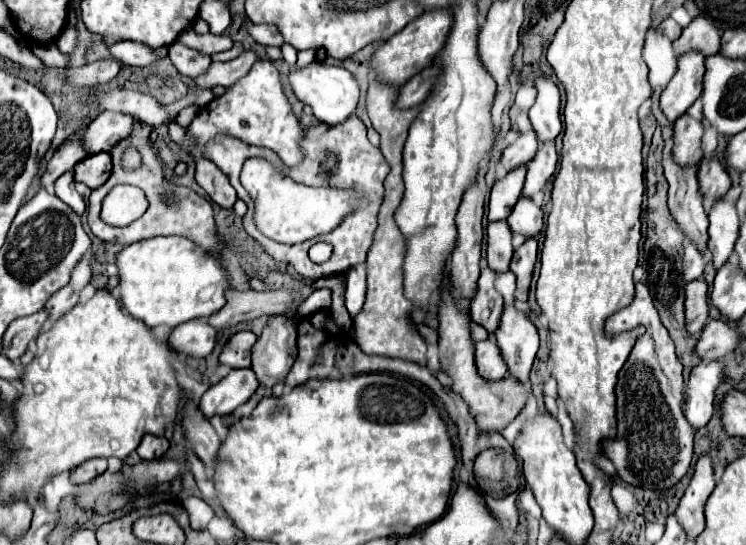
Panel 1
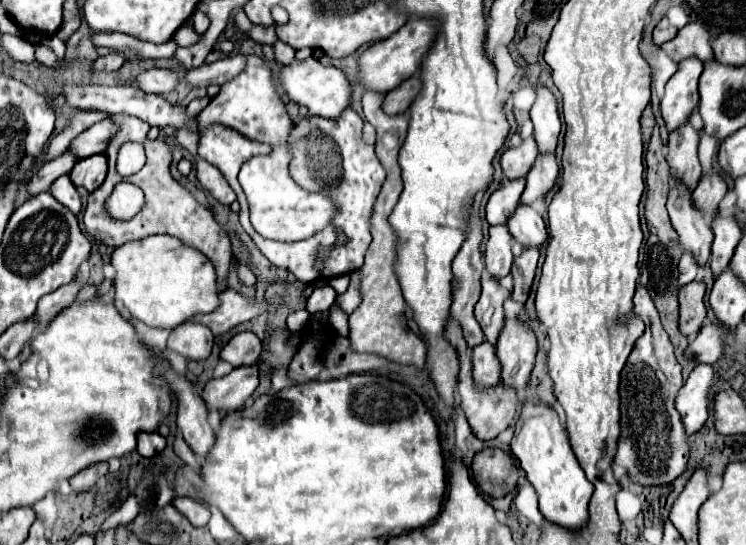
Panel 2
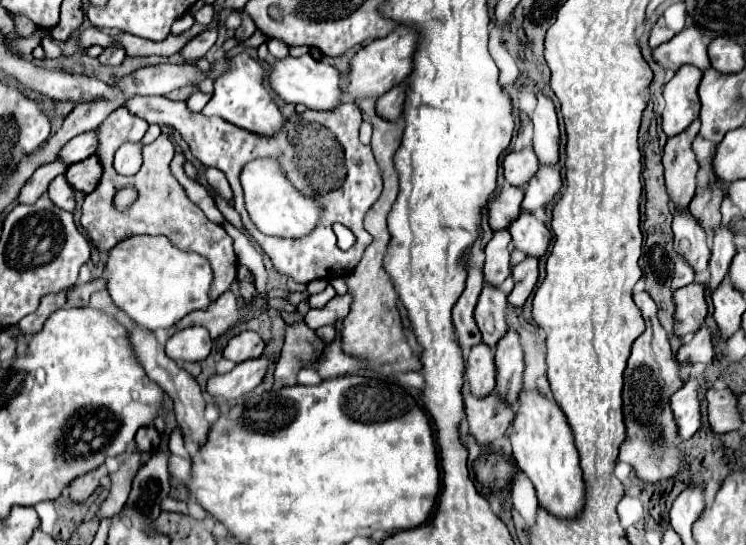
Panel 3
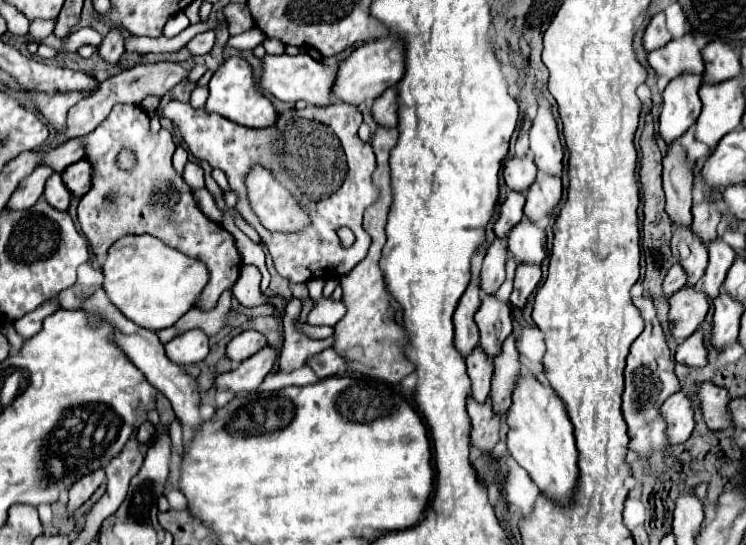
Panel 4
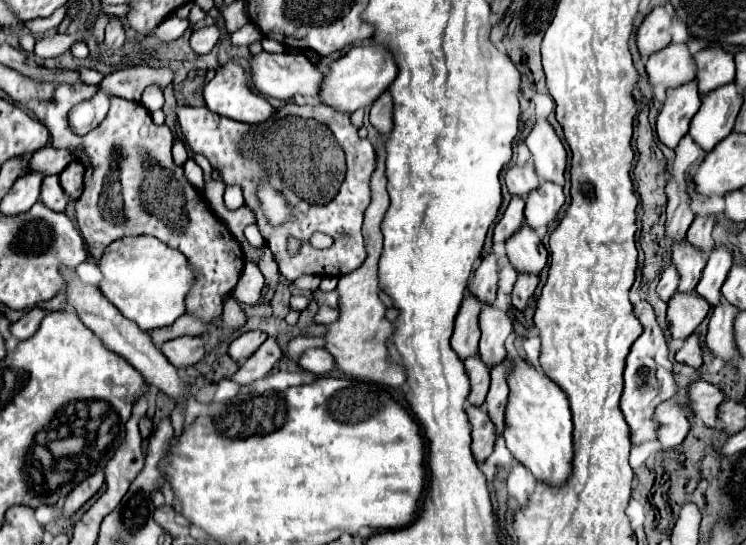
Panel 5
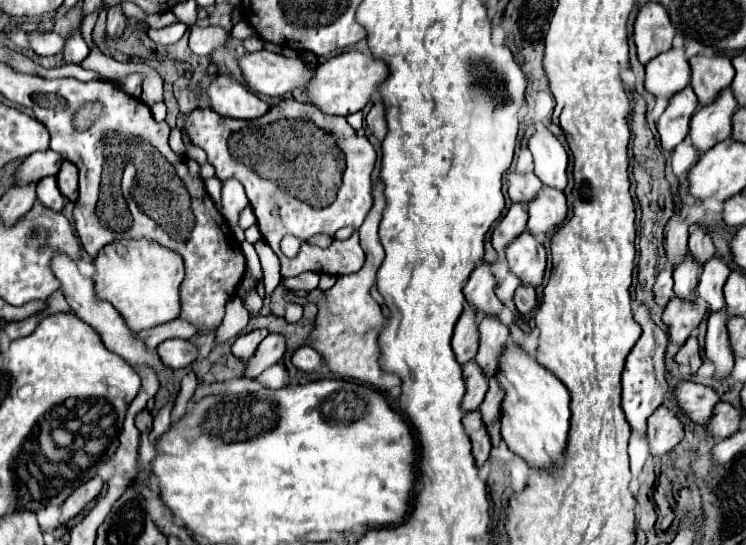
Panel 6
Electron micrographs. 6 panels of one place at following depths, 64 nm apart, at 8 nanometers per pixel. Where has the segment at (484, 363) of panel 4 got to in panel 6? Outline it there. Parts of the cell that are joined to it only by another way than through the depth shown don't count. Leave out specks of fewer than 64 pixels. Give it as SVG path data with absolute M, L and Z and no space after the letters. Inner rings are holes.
M470 360L464 370L462 370L462 378L466 384L466 394L462 398L462 412L470 412L470 410L478 410L478 406L482 404L486 390L488 390L488 380L484 378L484 372L480 372L480 366Z

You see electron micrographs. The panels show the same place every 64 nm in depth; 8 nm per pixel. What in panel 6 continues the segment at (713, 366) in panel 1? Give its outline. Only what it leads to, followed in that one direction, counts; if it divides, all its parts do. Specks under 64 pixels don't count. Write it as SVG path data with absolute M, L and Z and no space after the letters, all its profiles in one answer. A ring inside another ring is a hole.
M660 406L650 418L648 418L648 430L646 438L650 444L650 454L652 456L662 456L670 452L680 440L678 436L682 434L682 422L672 410L666 410Z

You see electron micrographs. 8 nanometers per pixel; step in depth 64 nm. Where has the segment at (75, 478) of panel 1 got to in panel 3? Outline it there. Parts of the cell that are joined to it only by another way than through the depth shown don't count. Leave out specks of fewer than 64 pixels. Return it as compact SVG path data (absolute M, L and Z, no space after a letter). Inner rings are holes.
M100 466L100 468L96 468L96 470L92 470L92 472L88 472L88 474L80 476L80 478L76 478L76 480L70 484L70 500L76 502L76 504L84 502L84 500L100 486L100 480L102 480L104 476L108 476L108 470L106 470L106 466Z

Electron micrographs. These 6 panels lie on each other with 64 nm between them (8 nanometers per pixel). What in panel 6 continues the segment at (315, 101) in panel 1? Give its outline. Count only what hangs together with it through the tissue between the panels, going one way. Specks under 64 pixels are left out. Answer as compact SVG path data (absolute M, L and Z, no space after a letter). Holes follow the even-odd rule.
M268 50L244 54L238 60L238 66L246 84L254 92L278 98L292 92L294 88L304 90L308 78L312 78L312 70L308 70L300 58L290 60Z

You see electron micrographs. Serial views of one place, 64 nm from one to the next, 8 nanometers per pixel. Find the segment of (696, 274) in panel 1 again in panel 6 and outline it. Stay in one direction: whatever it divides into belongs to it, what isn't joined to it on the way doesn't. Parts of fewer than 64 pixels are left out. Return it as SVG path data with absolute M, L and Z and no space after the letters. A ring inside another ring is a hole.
M662 270L662 272L656 276L656 284L654 284L652 292L654 292L654 302L656 302L658 306L666 306L668 300L672 298L672 272Z

